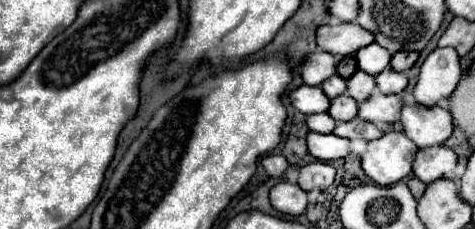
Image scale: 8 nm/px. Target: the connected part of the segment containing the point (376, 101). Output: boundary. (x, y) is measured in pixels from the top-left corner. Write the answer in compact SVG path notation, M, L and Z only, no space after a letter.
M374 92L366 102L358 104L358 116L366 122L384 122L384 124L396 124L398 114L402 110L404 100L398 94L378 94Z

